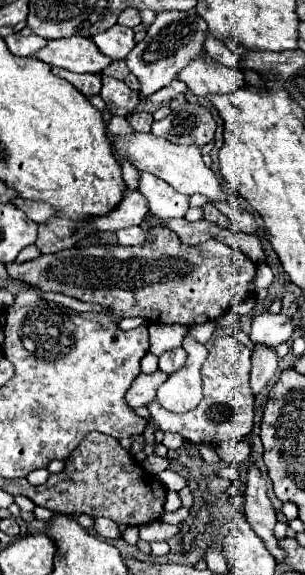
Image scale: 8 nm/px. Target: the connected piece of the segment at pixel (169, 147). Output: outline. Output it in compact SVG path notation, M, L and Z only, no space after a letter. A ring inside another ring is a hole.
M139 132L129 134L129 136L115 136L113 142L115 142L115 150L121 158L133 162L137 166L137 170L151 172L157 178L165 180L167 184L177 188L177 192L183 192L183 194L189 194L189 196L191 194L205 194L213 202L227 202L227 194L221 188L219 178L203 162L201 148L197 148L197 146L179 146L179 144L169 142L169 140L157 138L153 134L139 134Z

